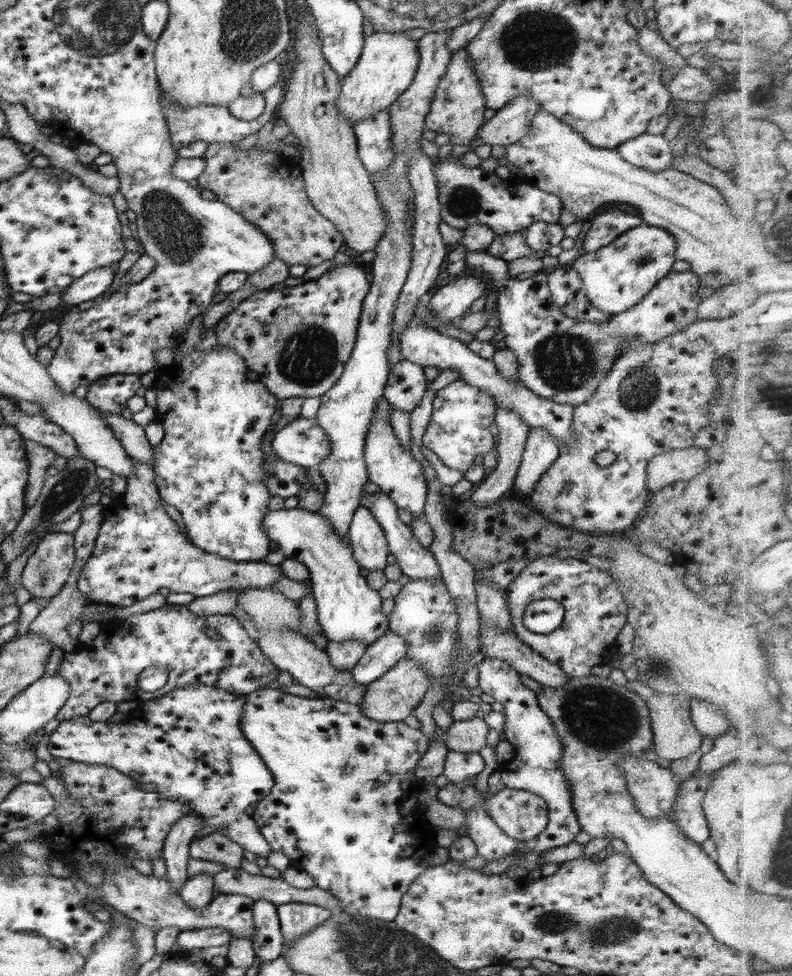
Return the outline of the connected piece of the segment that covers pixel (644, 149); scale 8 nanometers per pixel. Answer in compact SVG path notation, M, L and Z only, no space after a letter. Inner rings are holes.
M645 133L633 140L628 140L616 150L629 164L658 173L672 169L672 145L673 142L666 140L664 136Z

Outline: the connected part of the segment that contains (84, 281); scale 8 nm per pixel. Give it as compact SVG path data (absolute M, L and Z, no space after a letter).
M116 267L92 270L85 276L72 282L69 287L62 292L62 301L60 310L68 308L77 308L82 302L95 300L102 296L113 282Z

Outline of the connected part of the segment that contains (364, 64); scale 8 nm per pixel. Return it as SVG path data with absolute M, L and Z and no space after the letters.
M404 30L364 35L360 58L341 80L340 93L336 97L338 112L354 126L358 120L370 118L370 114L387 110L414 80L419 60L418 42Z

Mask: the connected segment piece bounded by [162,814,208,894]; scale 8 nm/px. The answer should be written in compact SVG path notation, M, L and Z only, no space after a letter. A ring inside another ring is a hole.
M186 814L184 818L180 818L175 826L164 838L162 846L162 854L164 862L167 866L165 876L168 876L171 890L178 893L183 885L189 879L186 864L190 860L190 842L196 838L196 831L206 826L204 818L198 814Z

